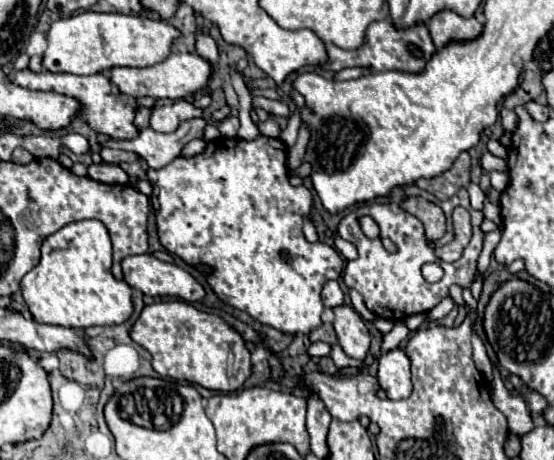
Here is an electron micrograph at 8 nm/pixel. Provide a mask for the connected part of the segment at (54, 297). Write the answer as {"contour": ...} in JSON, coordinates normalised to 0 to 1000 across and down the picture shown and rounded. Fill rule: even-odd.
{"contour":[[[144,478],[130,483],[105,504],[90,509],[76,530],[72,574],[40,604],[40,643],[51,661],[65,700],[159,713],[159,709],[202,709],[220,704],[238,683],[238,626],[224,609],[209,609],[199,591],[202,578],[202,526],[195,496],[181,478]]]}

